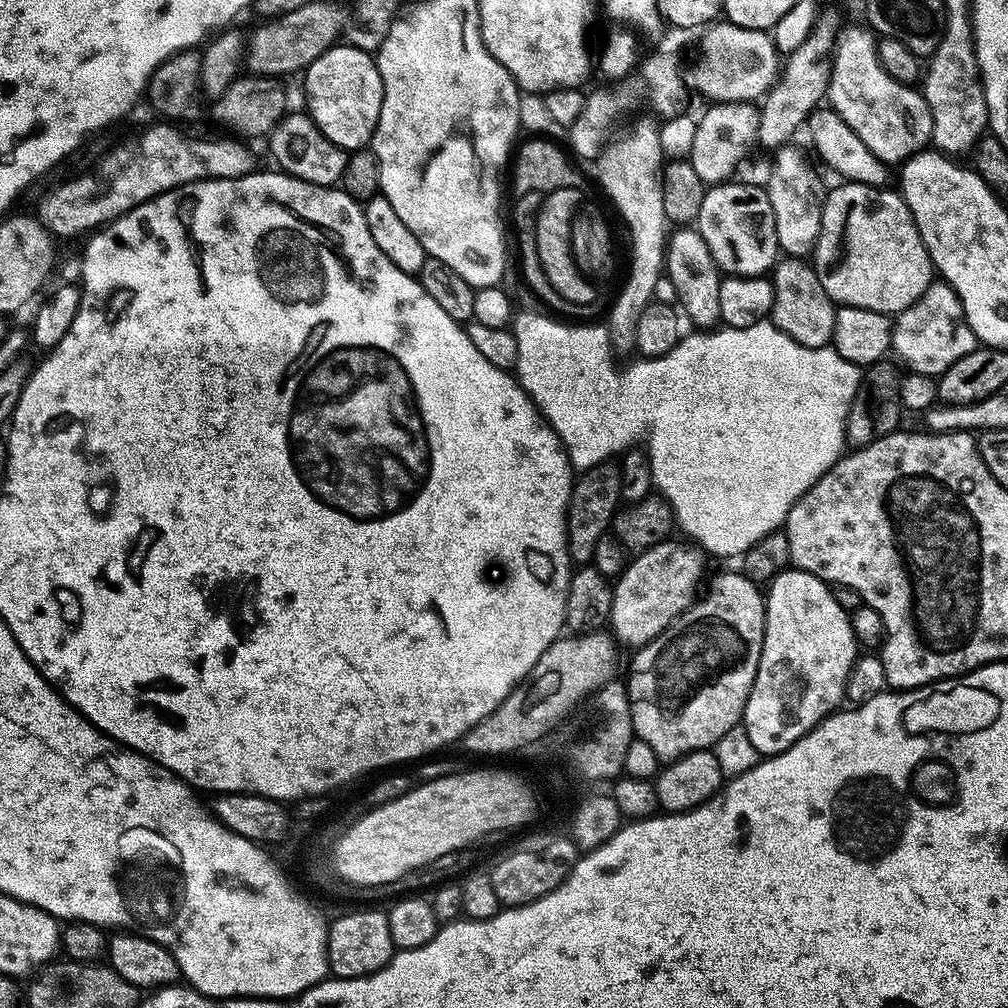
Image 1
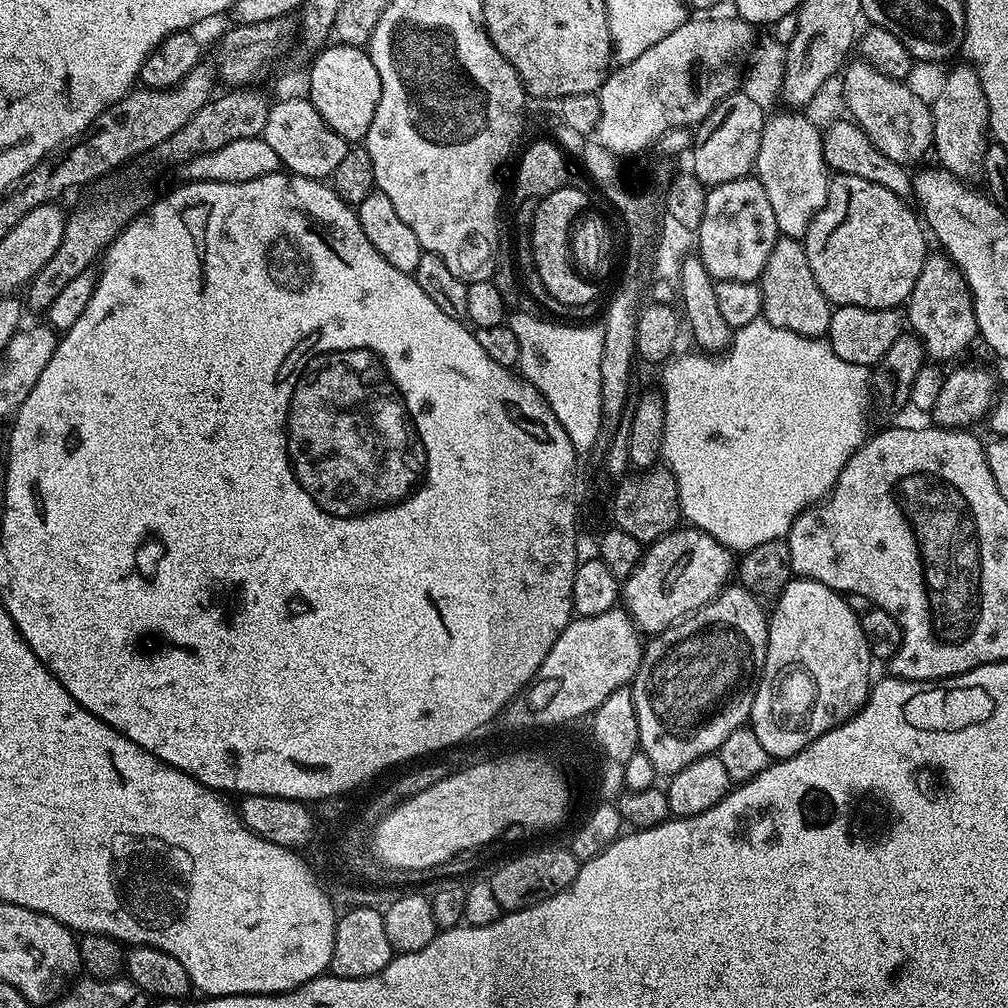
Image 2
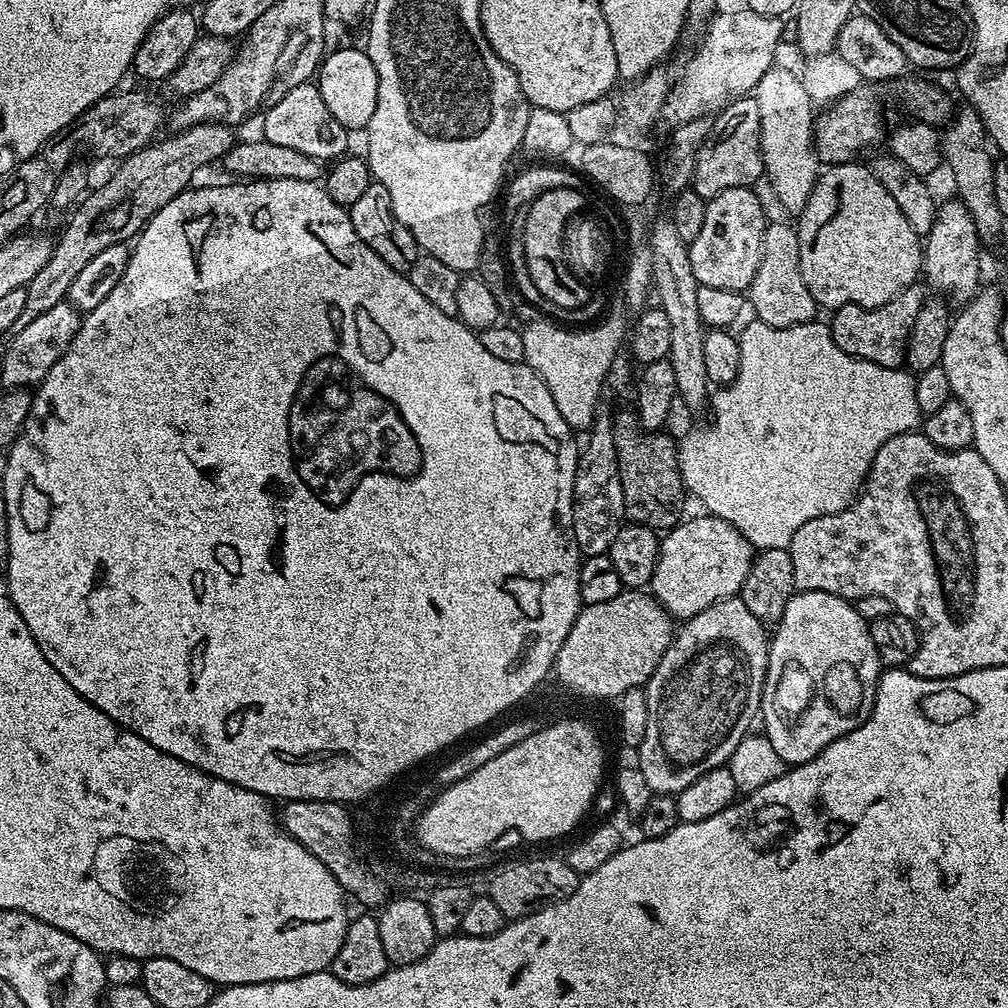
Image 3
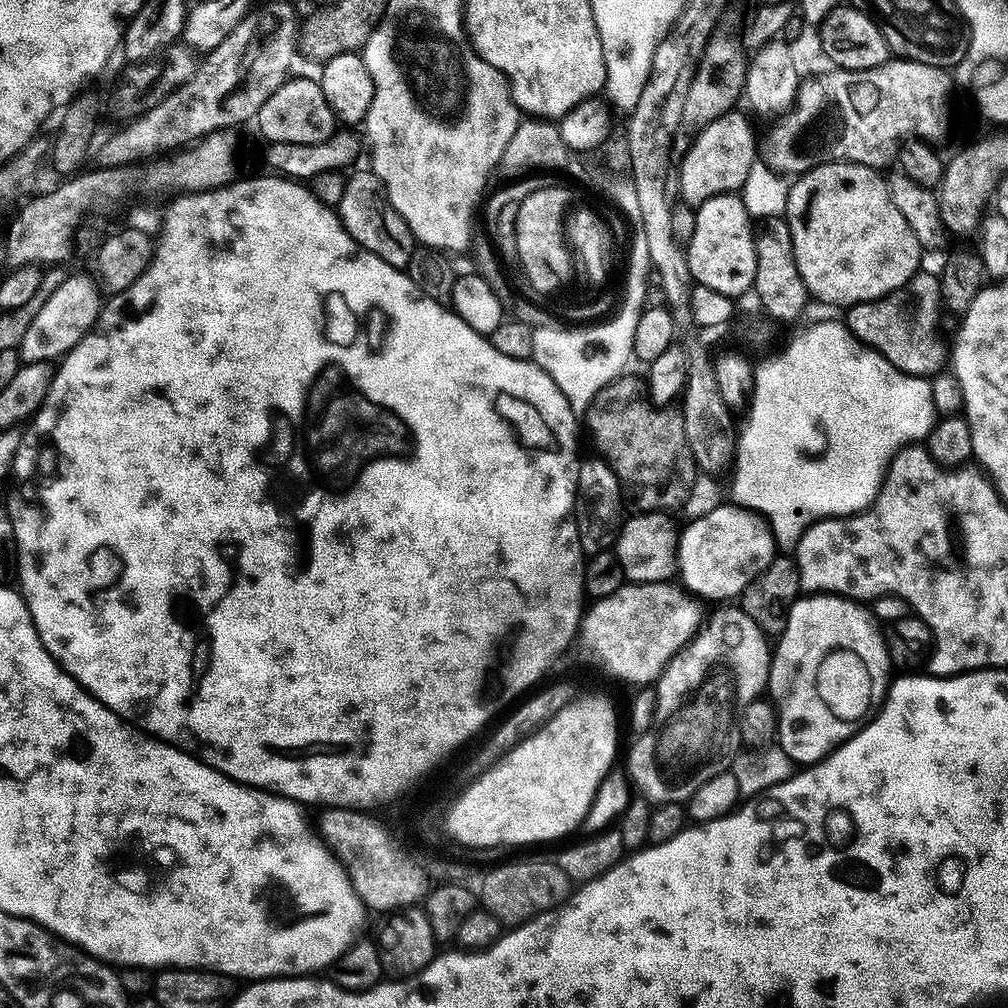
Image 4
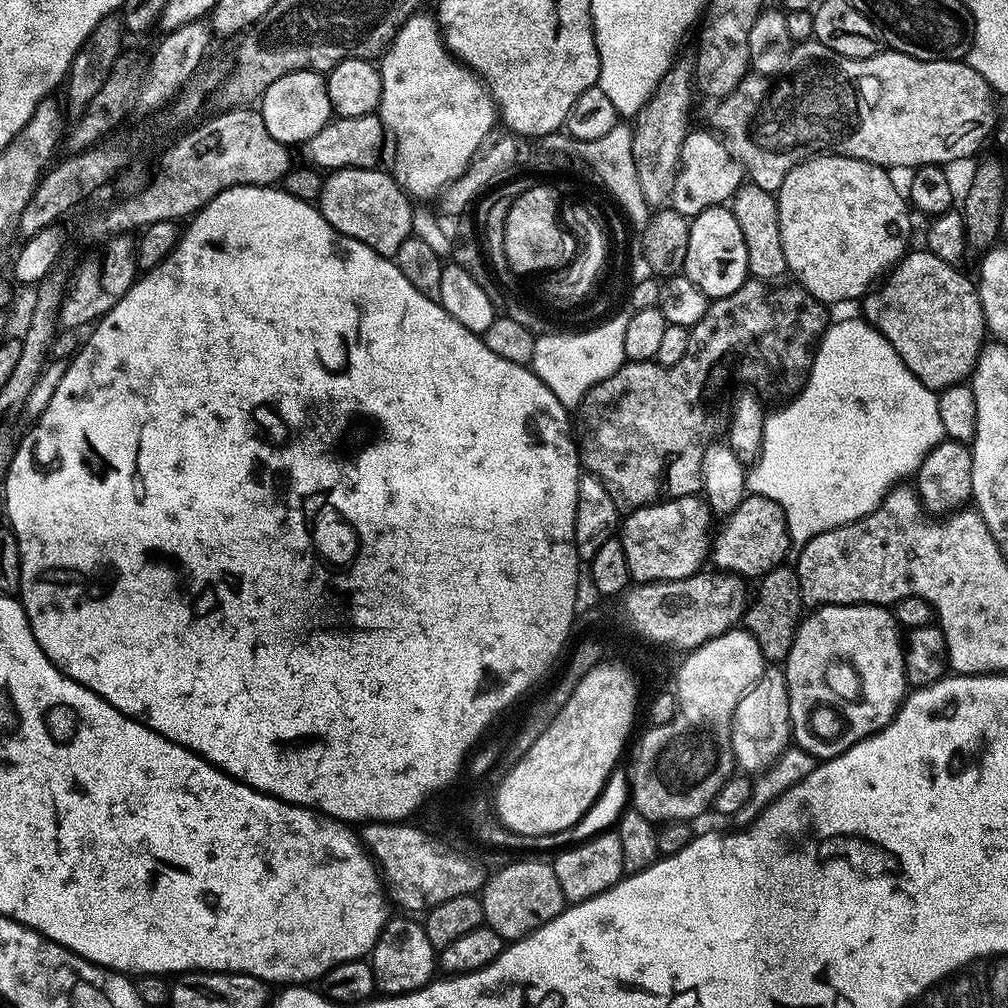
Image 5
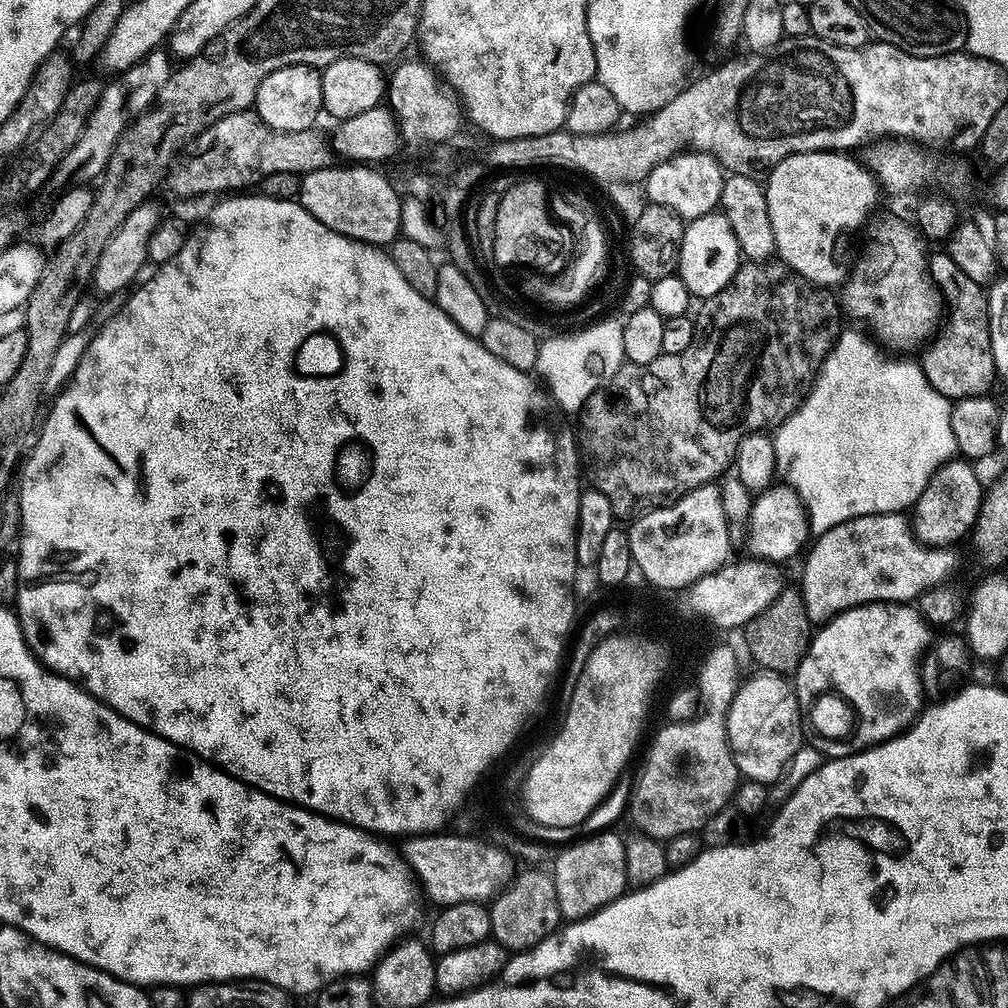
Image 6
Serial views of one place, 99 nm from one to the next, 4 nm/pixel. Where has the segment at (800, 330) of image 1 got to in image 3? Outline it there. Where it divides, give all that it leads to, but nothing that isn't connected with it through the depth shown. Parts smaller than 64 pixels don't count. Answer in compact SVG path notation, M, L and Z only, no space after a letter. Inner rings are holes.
M776 220L765 223L762 234L762 250L758 270L754 274L754 282L746 290L747 299L750 301L750 308L753 308L755 319L761 320L766 326L775 328L789 328L799 324L811 324L817 319L818 305L810 290L806 290L806 282L802 282L802 266L800 265L800 251L798 250L798 234L795 227L784 220Z

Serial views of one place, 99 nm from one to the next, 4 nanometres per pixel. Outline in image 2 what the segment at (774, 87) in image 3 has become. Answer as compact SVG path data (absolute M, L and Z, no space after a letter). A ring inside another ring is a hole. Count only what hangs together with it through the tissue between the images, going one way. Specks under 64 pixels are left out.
M794 113L798 114L780 114L778 116L771 115L765 121L762 134L762 141L759 142L758 158L756 159L756 167L754 169L754 172L757 180L760 181L760 184L763 187L763 189L766 190L766 196L770 201L770 206L772 206L774 209L774 218L777 231L783 236L801 239L805 234L805 230L807 230L809 226L809 222L811 222L813 218L813 214L815 214L815 212L825 204L825 200L828 197L828 182L830 179L830 169L826 164L824 158L823 133L821 132L821 129L818 130L816 128L817 123L812 118L808 117L805 113Z

